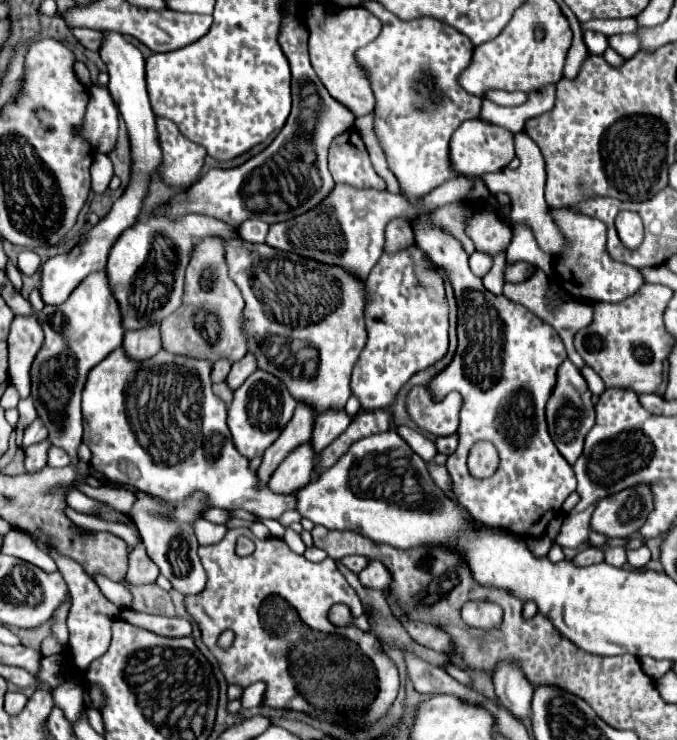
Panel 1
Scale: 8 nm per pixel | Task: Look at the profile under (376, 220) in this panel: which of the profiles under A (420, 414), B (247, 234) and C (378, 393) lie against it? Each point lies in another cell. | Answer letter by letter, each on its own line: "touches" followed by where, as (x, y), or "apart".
A: apart
B: touches (266, 234)
C: touches (375, 264)

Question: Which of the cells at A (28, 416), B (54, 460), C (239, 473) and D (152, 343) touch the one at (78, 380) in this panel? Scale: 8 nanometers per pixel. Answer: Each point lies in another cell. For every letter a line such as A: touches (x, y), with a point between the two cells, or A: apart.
A: touches (34, 406)
B: touches (64, 449)
C: touches (93, 367)
D: touches (123, 337)

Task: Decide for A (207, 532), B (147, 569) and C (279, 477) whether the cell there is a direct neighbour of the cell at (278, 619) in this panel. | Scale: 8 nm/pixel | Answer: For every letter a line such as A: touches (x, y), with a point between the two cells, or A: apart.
A: touches (216, 542)
B: apart
C: apart

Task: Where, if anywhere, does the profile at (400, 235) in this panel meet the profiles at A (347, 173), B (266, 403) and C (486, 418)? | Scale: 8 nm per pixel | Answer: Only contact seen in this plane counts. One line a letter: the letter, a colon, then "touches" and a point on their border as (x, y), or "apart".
A: apart
B: apart
C: touches (412, 231)

